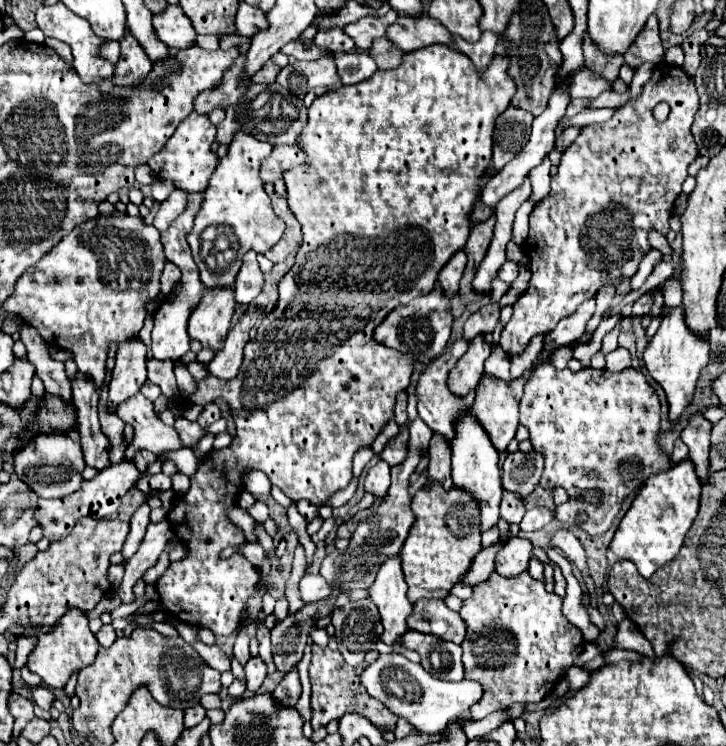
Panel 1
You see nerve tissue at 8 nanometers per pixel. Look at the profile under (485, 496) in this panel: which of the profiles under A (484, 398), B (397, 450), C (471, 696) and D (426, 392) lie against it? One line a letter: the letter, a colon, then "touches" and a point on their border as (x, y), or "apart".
A: touches (484, 430)
B: apart
C: apart
D: touches (454, 427)

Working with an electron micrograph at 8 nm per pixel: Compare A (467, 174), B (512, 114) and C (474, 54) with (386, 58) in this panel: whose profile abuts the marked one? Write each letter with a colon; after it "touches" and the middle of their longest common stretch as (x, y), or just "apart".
A: touches (394, 68)
B: apart
C: apart

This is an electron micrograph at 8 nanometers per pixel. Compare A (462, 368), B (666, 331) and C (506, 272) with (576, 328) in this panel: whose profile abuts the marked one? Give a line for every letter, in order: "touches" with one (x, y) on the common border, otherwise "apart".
A: apart
B: apart
C: apart

